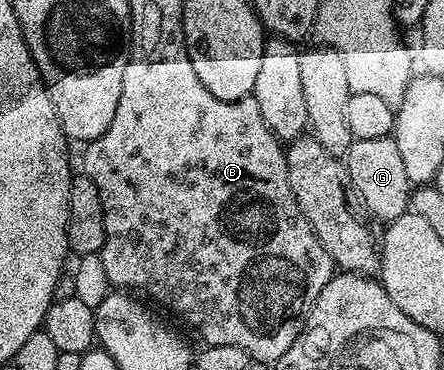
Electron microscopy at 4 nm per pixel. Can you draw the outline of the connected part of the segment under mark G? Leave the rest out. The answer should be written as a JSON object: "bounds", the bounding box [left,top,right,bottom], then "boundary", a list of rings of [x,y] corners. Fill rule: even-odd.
{"bounds":[345,136,413,223],"boundary":[[[394,136],[352,140],[345,154],[345,164],[356,195],[376,222],[390,223],[408,212],[413,186],[405,175],[405,162],[401,159],[401,151],[397,151]]]}

